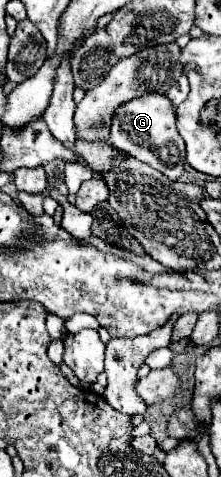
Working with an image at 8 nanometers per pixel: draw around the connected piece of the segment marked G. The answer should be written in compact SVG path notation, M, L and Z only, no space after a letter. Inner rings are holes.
M145 92L139 98L123 102L111 118L109 140L113 142L113 146L127 152L129 156L159 170L169 180L177 180L183 174L185 142L177 130L175 110L173 110L169 98L165 98L165 94Z

